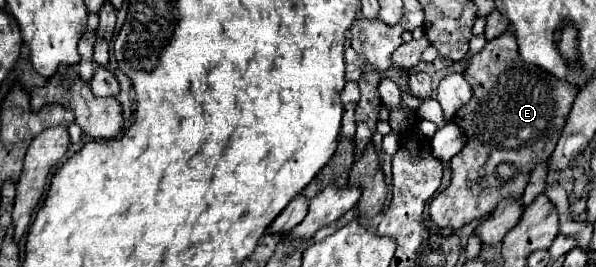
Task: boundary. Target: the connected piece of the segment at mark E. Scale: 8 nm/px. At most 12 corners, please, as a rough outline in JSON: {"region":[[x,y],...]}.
{"region":[[507,30],[471,58],[467,144],[429,204],[459,230],[519,198],[579,88]]}

